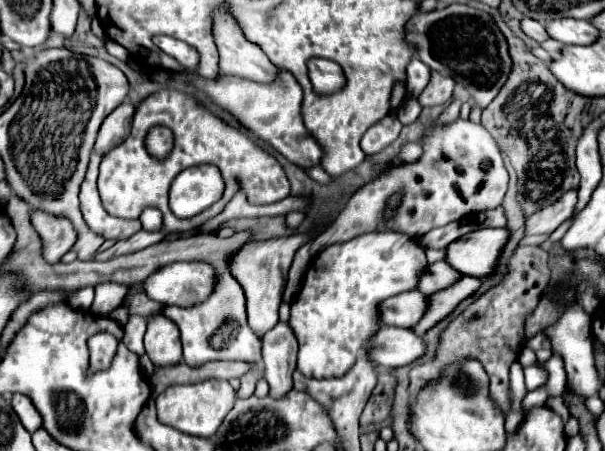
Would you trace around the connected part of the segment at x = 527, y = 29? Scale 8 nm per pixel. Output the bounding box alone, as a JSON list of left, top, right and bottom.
[520,17,548,43]

